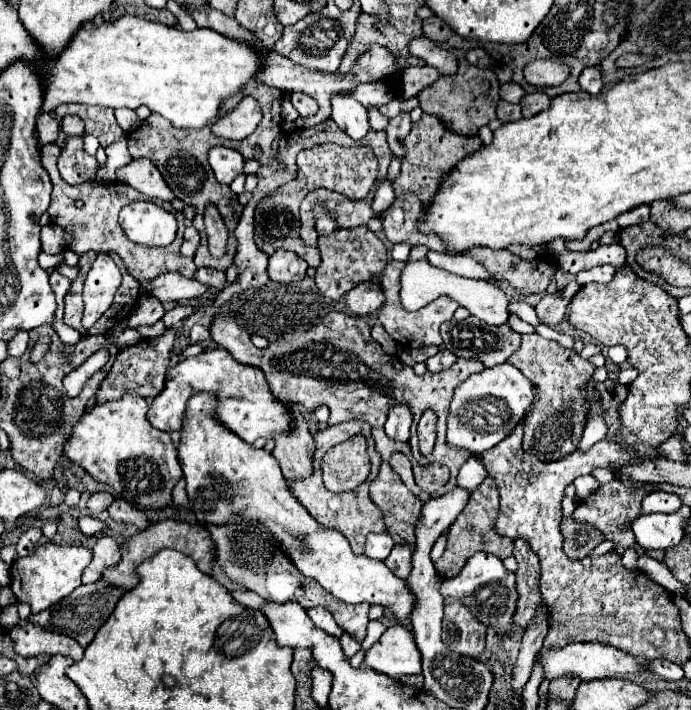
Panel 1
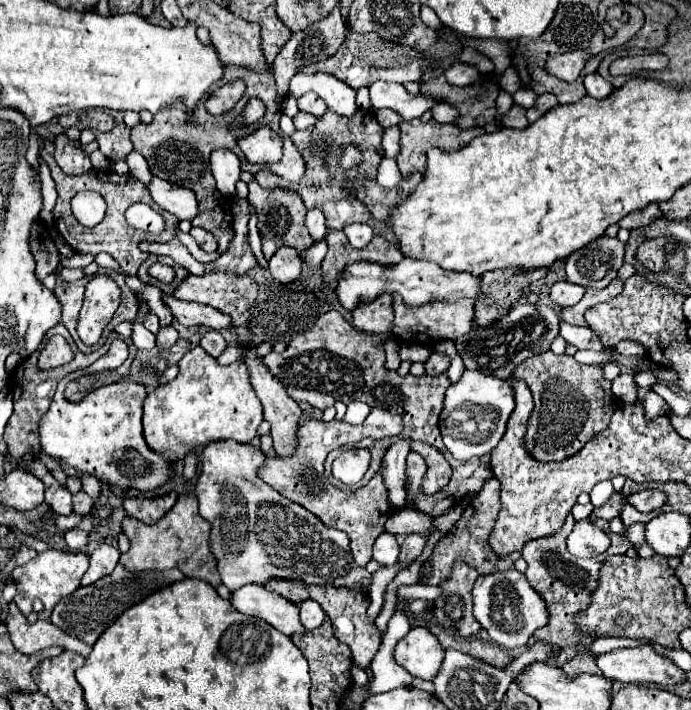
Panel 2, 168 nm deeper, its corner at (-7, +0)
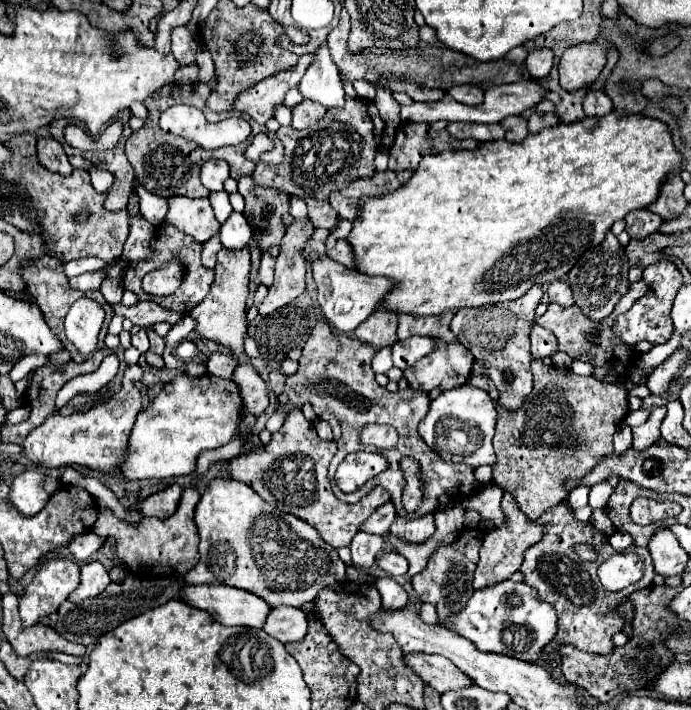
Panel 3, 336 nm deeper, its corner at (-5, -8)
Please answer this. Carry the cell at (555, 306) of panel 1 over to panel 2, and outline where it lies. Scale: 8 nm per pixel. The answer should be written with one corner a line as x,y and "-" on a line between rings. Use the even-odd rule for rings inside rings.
556,282
552,284
552,290
550,290
550,300
560,306
560,308
568,308
568,306
574,306
582,296
584,296
584,290
582,286
578,284
572,284
572,282

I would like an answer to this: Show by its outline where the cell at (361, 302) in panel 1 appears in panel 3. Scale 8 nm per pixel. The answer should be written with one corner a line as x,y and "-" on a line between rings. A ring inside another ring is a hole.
384,310
380,314
372,314
368,316
356,330
354,336
364,342
370,344
374,348
386,348
392,346
398,338
396,338
396,328
398,328
398,318
394,314
384,314

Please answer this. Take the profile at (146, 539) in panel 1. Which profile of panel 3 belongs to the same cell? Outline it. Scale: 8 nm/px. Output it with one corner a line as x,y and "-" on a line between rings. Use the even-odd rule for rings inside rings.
186,488
182,494
182,500
178,504
178,510
166,518
144,518
140,520
140,524
132,526
126,524
122,520
118,520
110,510
100,508
100,518
96,522
96,526
92,530
96,532
108,532
108,536
112,536
116,540
118,546
118,558
126,564
128,570
138,572
142,568
148,568
152,574
184,574
188,570
192,570
198,560
198,532
194,528
194,508
200,500
200,492
194,488

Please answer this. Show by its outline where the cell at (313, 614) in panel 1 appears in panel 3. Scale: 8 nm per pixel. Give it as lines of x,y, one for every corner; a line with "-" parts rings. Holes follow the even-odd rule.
288,606
272,608
270,614
266,616
262,630
266,634
270,634
272,638
280,640
282,644
298,642
306,636
306,630
308,630
306,614
302,608
292,608
292,606
290,608

